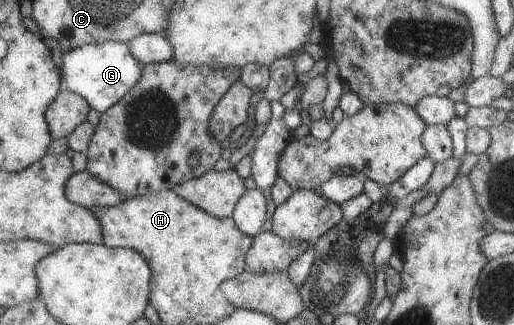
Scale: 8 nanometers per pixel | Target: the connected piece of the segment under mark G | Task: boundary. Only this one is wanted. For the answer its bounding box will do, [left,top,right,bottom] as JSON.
[61,42,144,113]

